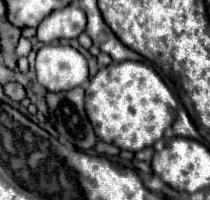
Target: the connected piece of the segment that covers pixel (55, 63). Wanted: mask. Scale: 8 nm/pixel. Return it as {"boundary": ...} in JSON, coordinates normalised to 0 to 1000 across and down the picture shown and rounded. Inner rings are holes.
{"boundary":[[[214,220],[176,260],[167,350],[186,420],[243,460],[367,440],[424,400],[405,280],[329,220]]]}

